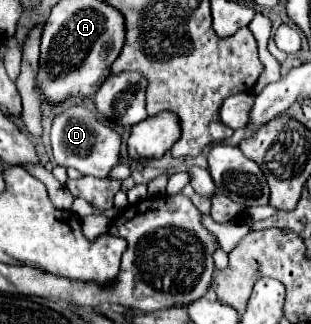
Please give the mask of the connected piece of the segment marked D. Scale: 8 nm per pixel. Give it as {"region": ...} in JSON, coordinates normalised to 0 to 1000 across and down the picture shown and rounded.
{"region":[[[222,327],[196,352],[170,364],[164,395],[164,451],[170,451],[170,494],[190,512],[241,519],[273,543],[305,549],[344,549],[350,531],[383,500],[383,463],[389,463],[389,420],[363,395],[318,377],[312,352],[299,340],[280,340],[273,327]]]}

